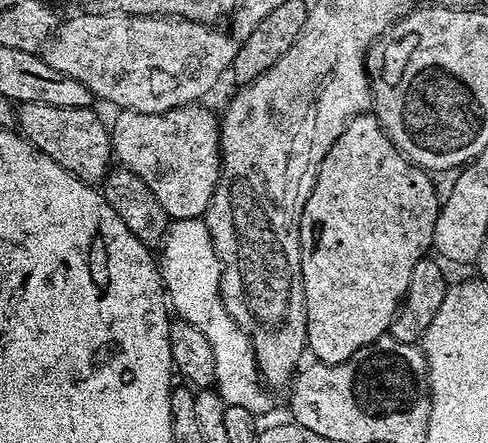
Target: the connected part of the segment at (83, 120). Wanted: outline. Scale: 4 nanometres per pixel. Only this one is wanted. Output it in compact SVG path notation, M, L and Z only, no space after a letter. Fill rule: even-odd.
M31 101L16 108L16 126L25 140L47 153L55 165L63 165L67 173L79 177L84 183L97 185L109 174L115 156L110 128L106 120L104 123L95 112L93 107L43 105L39 101Z

